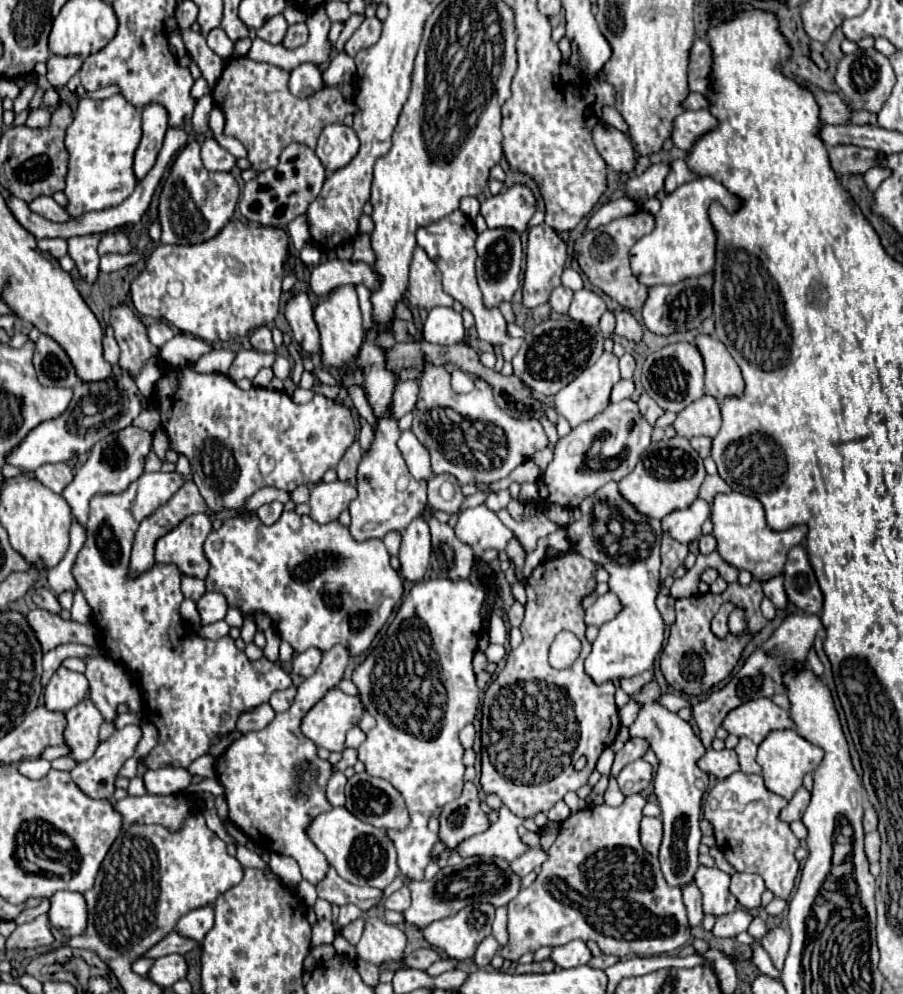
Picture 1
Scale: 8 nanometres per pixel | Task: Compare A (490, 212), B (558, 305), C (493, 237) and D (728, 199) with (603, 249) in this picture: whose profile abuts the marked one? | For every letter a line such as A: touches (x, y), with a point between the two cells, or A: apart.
A: apart
B: apart
C: apart
D: touches (629, 259)

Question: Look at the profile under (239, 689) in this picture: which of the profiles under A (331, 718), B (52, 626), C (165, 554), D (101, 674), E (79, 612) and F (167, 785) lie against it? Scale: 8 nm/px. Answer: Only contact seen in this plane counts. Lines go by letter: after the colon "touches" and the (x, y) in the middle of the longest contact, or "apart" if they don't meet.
A: apart
B: touches (97, 630)
C: touches (174, 565)
D: touches (129, 674)
E: touches (87, 602)
F: touches (166, 765)

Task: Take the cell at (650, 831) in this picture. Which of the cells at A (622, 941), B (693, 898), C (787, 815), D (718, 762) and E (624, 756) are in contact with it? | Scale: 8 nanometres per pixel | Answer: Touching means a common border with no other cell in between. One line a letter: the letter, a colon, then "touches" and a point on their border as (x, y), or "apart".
A: touches (641, 843)
B: apart
C: apart
D: apart
E: apart

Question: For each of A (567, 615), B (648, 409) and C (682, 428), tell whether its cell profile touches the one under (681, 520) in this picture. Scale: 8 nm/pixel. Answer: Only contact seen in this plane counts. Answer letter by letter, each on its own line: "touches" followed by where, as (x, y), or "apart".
A: apart
B: apart
C: apart

